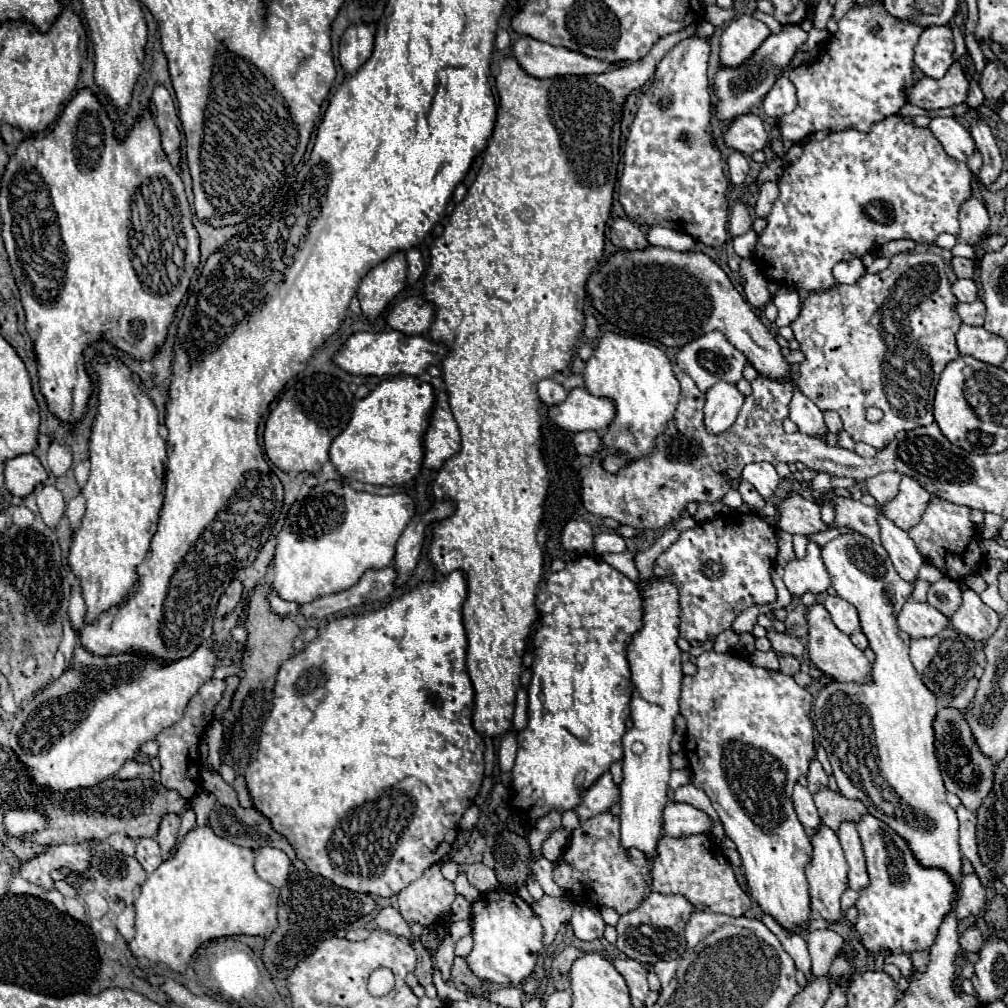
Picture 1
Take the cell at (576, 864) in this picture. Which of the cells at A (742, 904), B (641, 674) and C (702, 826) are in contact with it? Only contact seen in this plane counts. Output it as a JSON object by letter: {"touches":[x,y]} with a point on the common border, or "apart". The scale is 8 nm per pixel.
{"A":{"touches":[650,878]},"B":{"touches":[632,848]},"C":"apart"}

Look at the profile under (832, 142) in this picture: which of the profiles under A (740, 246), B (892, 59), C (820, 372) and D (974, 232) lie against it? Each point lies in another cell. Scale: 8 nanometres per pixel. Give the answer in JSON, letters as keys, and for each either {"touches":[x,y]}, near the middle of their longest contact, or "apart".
{"A":{"touches":[754,246]},"B":{"touches":[864,131]},"C":{"touches":[821,290]},"D":{"touches":[958,214]}}

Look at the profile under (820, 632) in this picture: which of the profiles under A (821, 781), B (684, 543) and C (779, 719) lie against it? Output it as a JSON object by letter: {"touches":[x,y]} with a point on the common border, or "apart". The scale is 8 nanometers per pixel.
{"A":"apart","B":"apart","C":"apart"}

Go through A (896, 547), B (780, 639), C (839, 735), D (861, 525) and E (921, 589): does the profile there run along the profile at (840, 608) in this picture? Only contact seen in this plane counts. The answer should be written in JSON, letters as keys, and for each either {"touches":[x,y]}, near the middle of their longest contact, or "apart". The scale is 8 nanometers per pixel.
{"A":"apart","B":"apart","C":{"touches":[855,608]},"D":"apart","E":"apart"}

